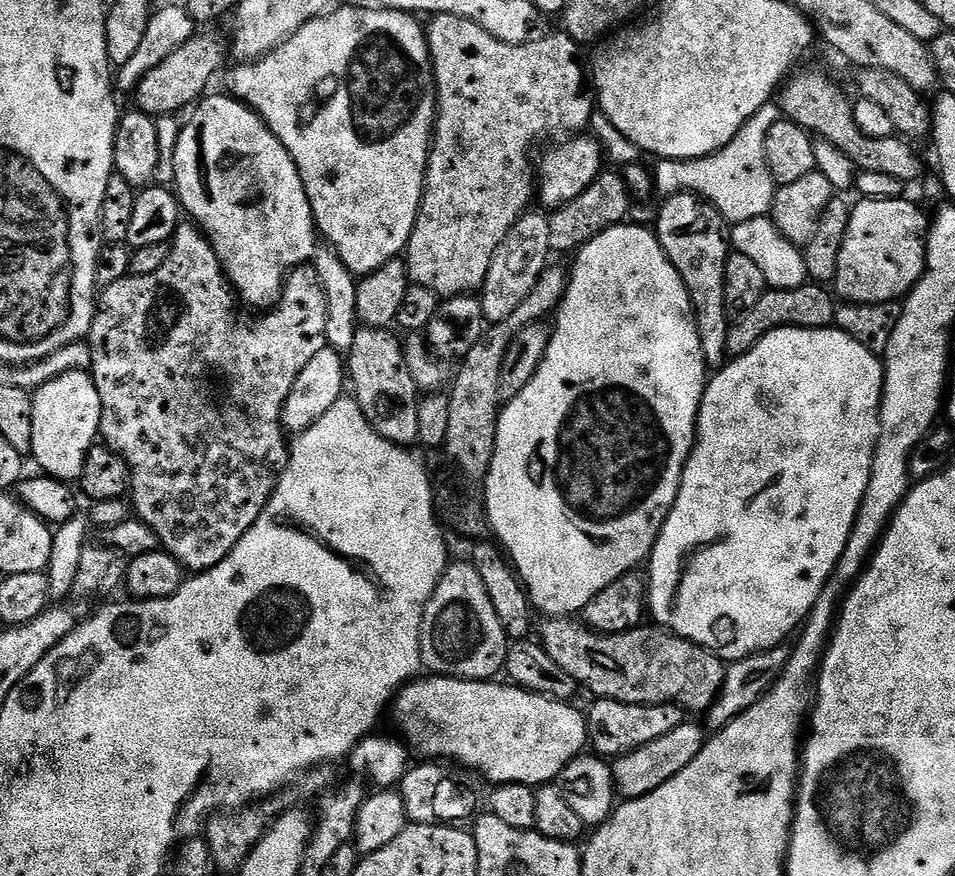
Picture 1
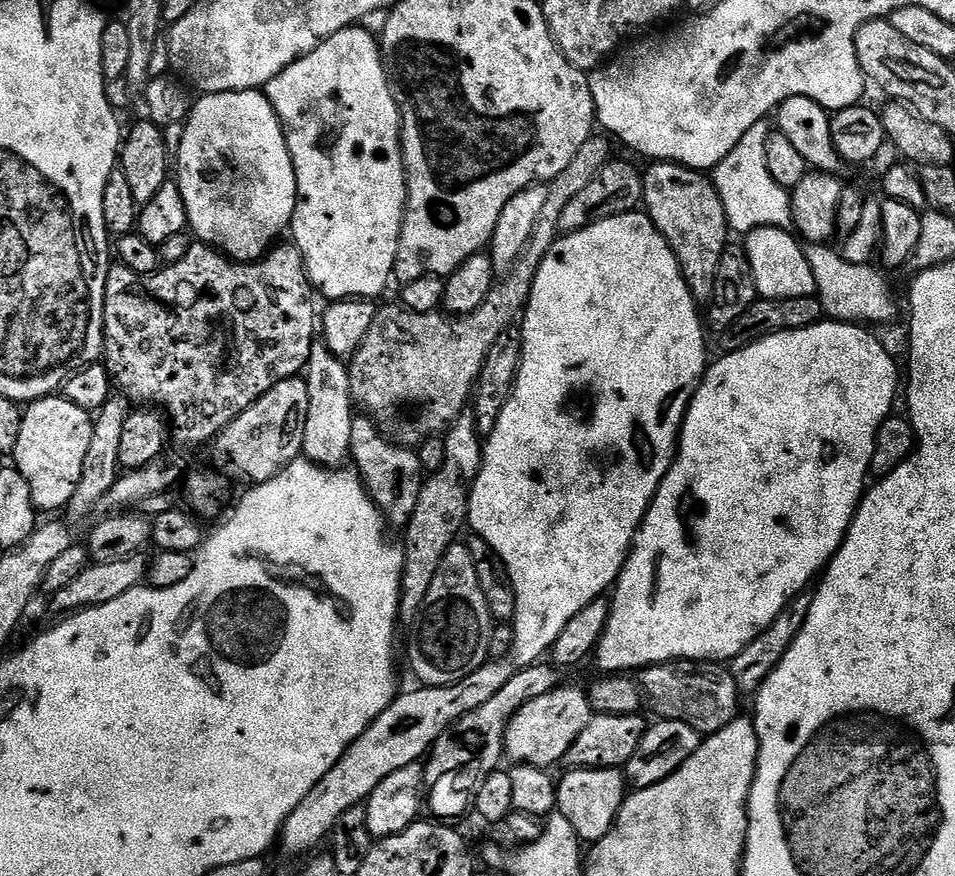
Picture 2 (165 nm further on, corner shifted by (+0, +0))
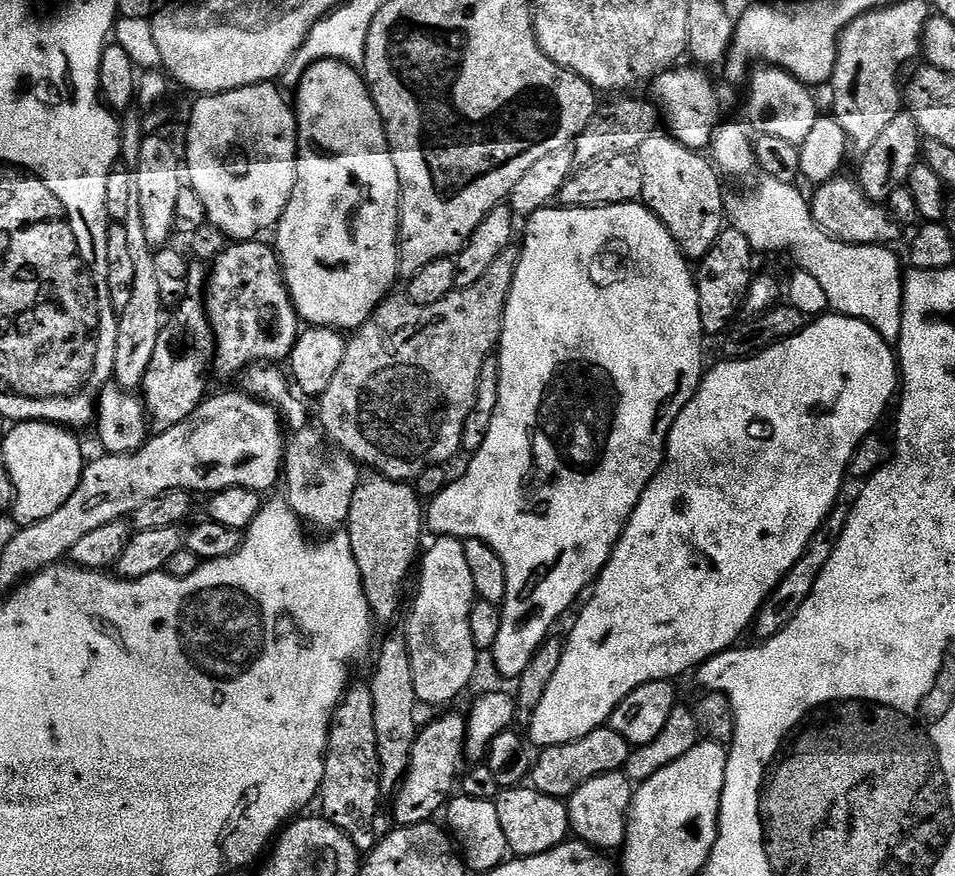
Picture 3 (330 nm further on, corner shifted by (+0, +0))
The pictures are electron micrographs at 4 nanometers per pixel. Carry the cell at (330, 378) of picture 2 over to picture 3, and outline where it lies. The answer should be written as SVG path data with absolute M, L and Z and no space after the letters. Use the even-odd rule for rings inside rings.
M315 430L297 431L291 437L286 448L286 459L282 465L282 484L288 487L286 499L288 507L305 525L313 524L316 528L328 528L324 530L336 530L339 526L347 525L350 514L350 502L354 498L354 490L360 485L362 479L361 469L355 460L339 448L333 446L326 439L323 431Z

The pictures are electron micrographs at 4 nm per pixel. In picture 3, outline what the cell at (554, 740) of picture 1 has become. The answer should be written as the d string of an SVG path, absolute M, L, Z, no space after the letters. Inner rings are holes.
M824 314L805 323L798 334L786 338L783 344L772 344L747 358L724 358L717 368L709 367L700 378L695 394L678 414L668 435L668 447L664 450L664 465L656 471L656 477L646 486L638 506L628 519L628 525L618 538L606 566L594 581L590 597L583 601L584 609L572 624L572 633L564 640L562 662L542 702L532 711L530 740L537 749L569 744L595 728L605 727L612 719L612 711L619 706L630 690L638 690L646 682L672 680L683 672L691 673L714 658L719 652L733 647L744 631L753 627L756 616L766 598L786 578L786 574L802 558L806 546L822 526L832 509L837 507L840 491L844 488L844 475L850 472L852 456L867 436L877 431L876 423L884 416L888 403L893 403L898 392L898 356L893 345L887 344L865 320L855 320L839 314Z

